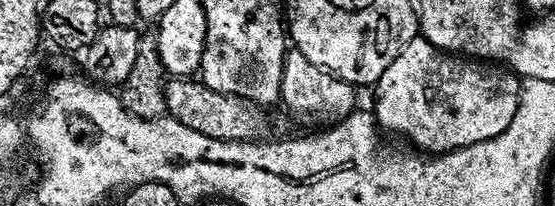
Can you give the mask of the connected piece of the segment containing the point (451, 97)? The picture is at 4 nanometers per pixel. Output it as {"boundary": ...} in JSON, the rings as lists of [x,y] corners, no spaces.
{"boundary":[[[417,35],[398,51],[394,63],[382,71],[376,80],[376,124],[385,134],[401,133],[408,141],[413,141],[417,150],[428,155],[449,153],[491,137],[497,137],[514,119],[520,102],[521,78],[507,67],[497,67],[492,63],[477,63],[460,55],[444,52],[434,47],[422,35]]]}

